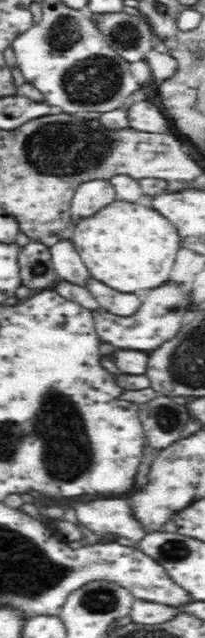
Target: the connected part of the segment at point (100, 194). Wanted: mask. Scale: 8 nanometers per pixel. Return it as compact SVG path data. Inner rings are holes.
M93 179L82 182L72 198L74 220L81 216L91 216L93 212L120 200L114 184L109 179Z

